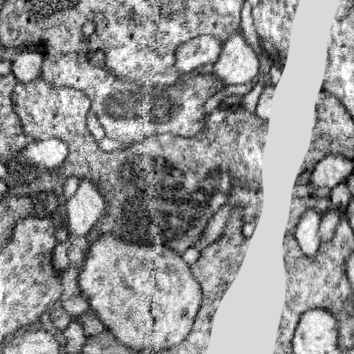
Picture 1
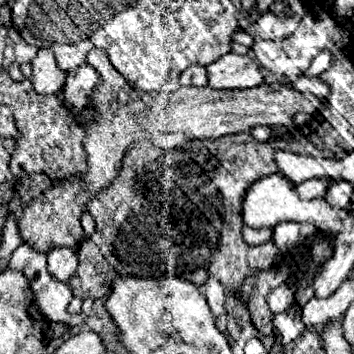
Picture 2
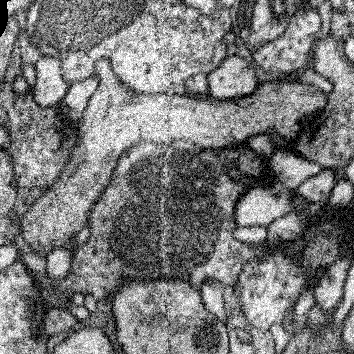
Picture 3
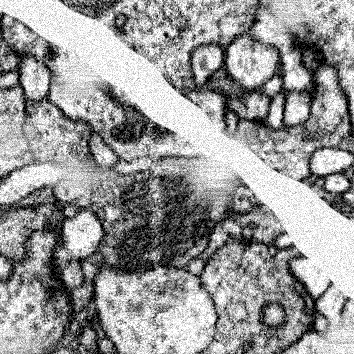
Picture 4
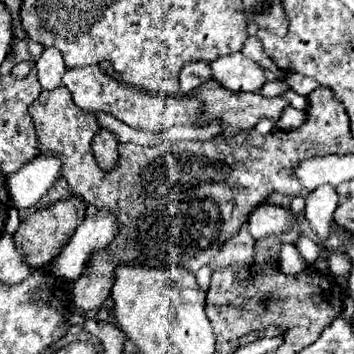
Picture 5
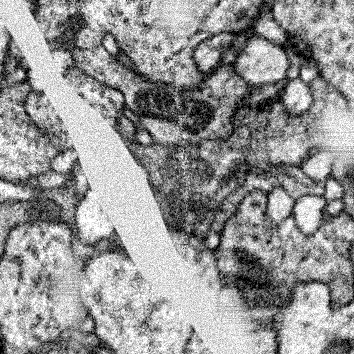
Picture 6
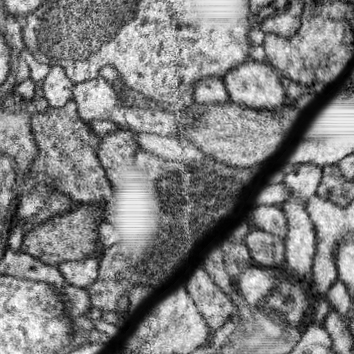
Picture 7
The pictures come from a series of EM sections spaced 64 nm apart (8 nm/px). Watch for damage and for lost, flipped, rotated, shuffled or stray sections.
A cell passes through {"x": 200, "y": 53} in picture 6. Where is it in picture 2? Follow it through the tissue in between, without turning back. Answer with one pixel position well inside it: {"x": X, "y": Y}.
{"x": 196, "y": 76}

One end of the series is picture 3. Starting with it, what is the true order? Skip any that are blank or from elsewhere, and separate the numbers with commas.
3, 2, 7, 5, 4, 1, 6

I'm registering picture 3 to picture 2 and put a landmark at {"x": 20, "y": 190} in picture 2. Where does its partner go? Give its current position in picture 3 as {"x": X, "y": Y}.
{"x": 19, "y": 200}

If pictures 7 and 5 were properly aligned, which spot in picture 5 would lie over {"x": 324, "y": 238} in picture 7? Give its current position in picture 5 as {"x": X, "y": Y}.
{"x": 344, "y": 254}

